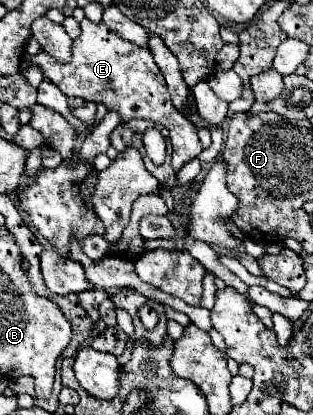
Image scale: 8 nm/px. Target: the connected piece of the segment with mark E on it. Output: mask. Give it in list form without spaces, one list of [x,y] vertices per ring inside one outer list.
[[[89,19],[81,21],[81,37],[73,41],[71,63],[61,65],[51,55],[45,55],[45,51],[37,55],[23,55],[21,63],[37,65],[43,71],[43,77],[57,85],[67,97],[89,99],[117,111],[121,121],[139,117],[165,125],[171,135],[172,167],[176,173],[187,161],[195,159],[203,151],[197,129],[173,107],[165,79],[161,79],[161,71],[157,63],[153,63],[151,51],[147,47],[137,47],[119,35],[113,35],[105,23],[91,23]]]

